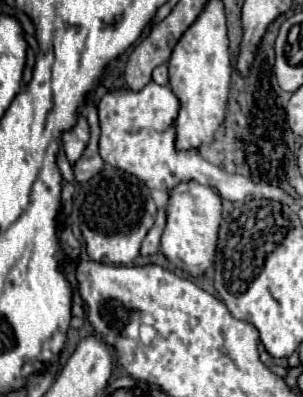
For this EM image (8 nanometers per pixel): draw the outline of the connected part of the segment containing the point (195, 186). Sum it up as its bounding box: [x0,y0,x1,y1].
[161,181,221,279]

